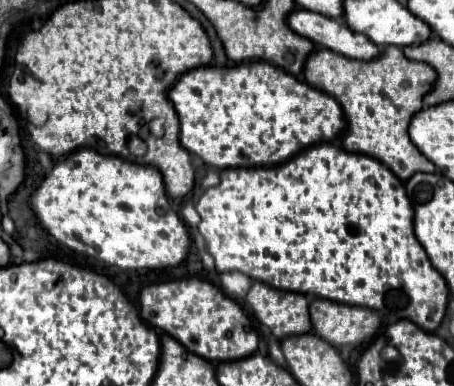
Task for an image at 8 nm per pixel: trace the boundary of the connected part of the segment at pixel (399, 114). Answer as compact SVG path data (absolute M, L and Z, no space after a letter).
M388 46L382 56L378 56L376 60L370 62L362 62L362 60L352 60L346 56L340 56L332 50L326 48L316 48L316 52L310 54L310 58L306 60L304 66L304 80L316 88L322 90L326 94L330 94L332 98L338 100L338 104L342 106L348 126L346 132L342 134L342 146L348 152L356 152L356 154L368 154L372 158L378 158L380 162L384 162L402 182L406 182L412 174L416 172L434 172L436 166L412 144L410 136L408 136L408 124L412 120L412 116L416 112L422 110L422 100L424 94L428 94L428 90L432 90L434 82L436 82L436 72L432 70L432 66L428 66L426 62L412 62L408 58L404 58L404 54L396 48L396 46Z

